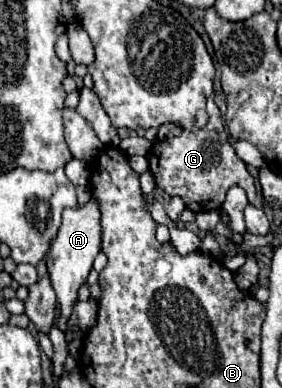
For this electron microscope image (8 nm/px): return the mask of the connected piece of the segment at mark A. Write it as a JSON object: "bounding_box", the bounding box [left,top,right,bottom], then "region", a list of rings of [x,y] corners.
{"bounding_box":[46,199,102,331],"region":[[[90,199],[86,205],[78,205],[62,213],[62,227],[58,229],[58,235],[52,241],[50,251],[46,255],[46,267],[54,283],[56,299],[62,309],[62,317],[58,323],[62,331],[66,331],[66,315],[70,315],[76,303],[76,291],[80,289],[80,285],[86,283],[86,277],[92,269],[92,261],[100,253],[100,243],[102,243],[102,225],[100,225],[100,207],[96,199]]]}

